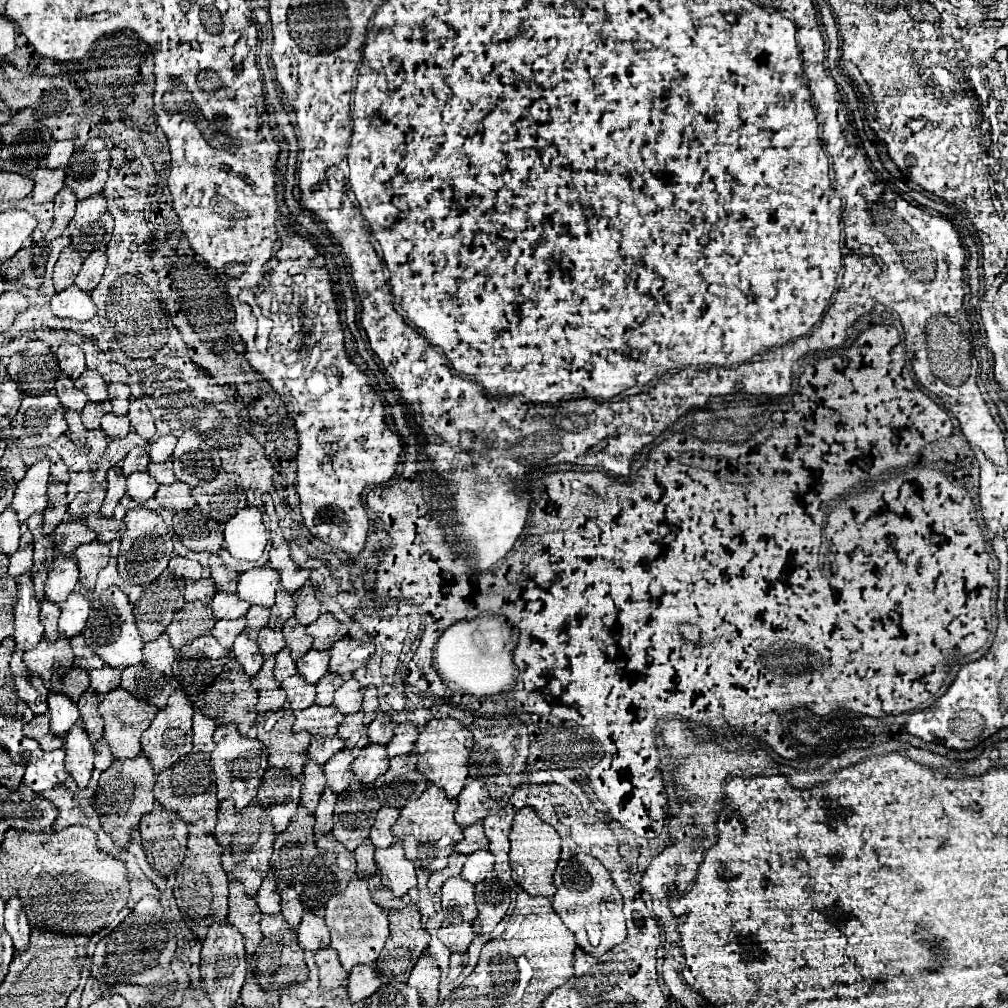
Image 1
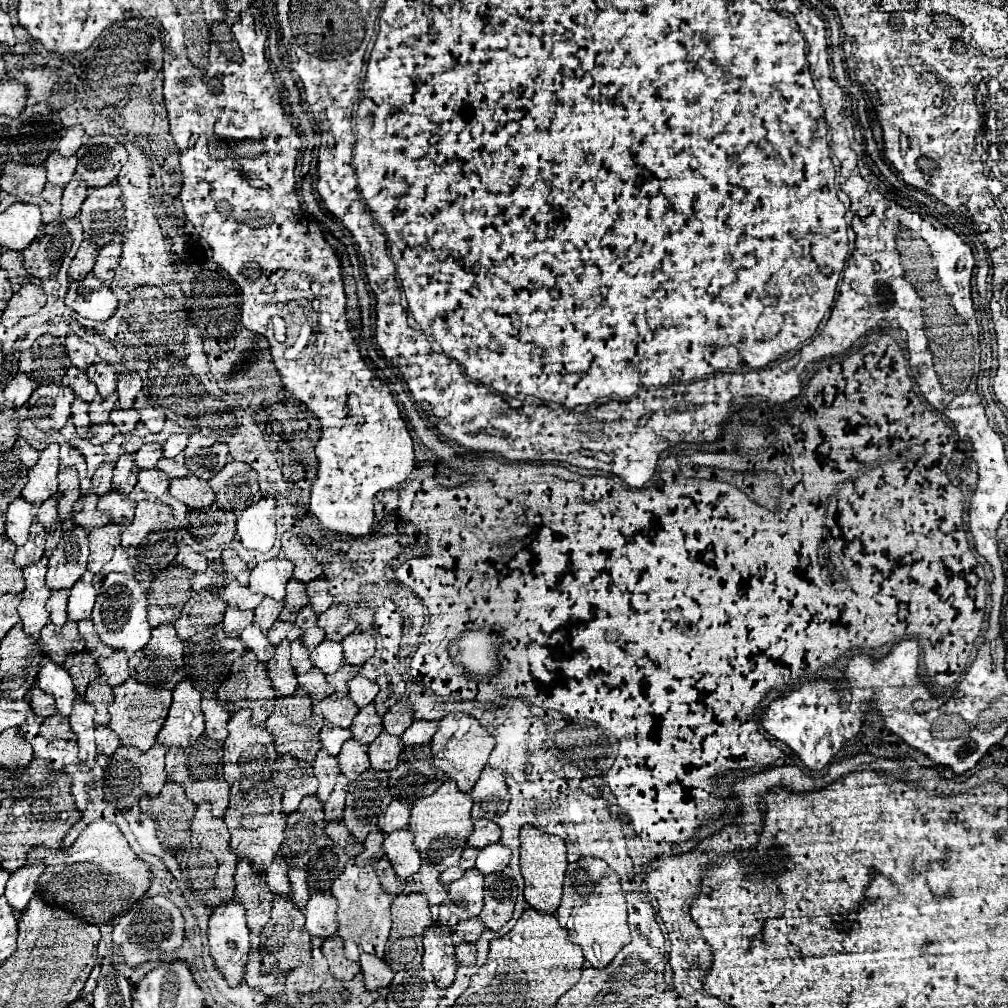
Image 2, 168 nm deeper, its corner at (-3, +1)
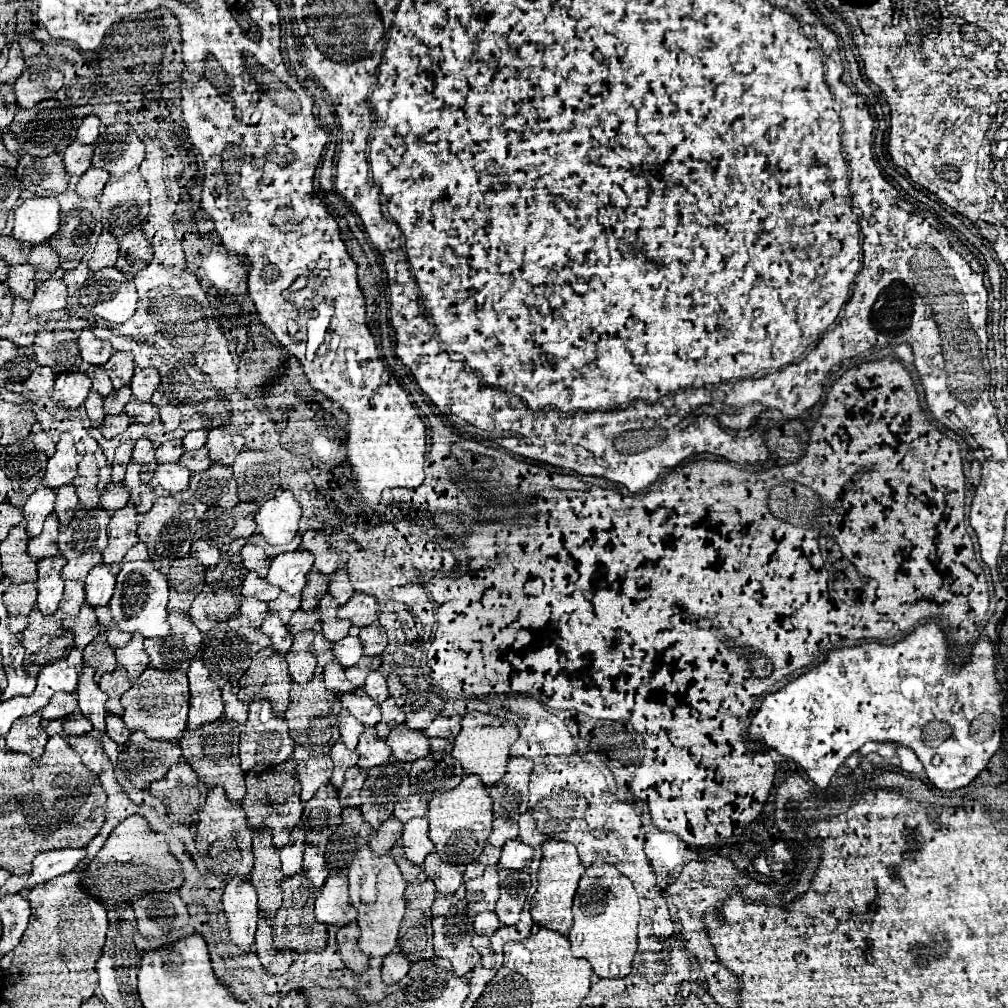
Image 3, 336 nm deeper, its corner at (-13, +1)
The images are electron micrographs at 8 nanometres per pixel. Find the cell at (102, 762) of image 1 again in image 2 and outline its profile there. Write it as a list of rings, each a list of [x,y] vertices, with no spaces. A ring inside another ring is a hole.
[[[97,725],[95,727],[95,737],[97,737],[97,745],[99,745],[101,753],[105,753],[105,755],[111,755],[119,747],[117,733],[113,733],[107,725]]]

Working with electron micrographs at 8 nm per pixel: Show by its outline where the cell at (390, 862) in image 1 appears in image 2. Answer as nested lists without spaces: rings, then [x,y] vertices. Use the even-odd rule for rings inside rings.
[[[399,829],[397,833],[387,835],[383,849],[401,879],[409,879],[419,871],[421,857],[417,853],[417,847],[413,845],[413,833],[409,833],[409,829]]]

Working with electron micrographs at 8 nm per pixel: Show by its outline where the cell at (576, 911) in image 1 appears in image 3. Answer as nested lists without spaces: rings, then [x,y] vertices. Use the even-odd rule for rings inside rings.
[[[593,863],[583,873],[583,903],[575,903],[573,927],[569,931],[571,951],[591,963],[599,977],[625,977],[637,951],[639,897],[633,883],[615,865]]]

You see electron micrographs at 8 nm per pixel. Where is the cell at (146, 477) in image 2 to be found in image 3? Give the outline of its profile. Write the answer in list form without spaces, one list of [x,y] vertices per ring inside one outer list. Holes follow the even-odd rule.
[[[167,463],[167,465],[157,465],[155,469],[155,481],[169,493],[177,495],[183,489],[187,489],[191,479],[191,471],[187,467],[181,467],[177,463]]]

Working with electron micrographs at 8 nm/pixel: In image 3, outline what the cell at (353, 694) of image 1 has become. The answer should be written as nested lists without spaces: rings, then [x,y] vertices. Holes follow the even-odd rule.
[[[375,671],[375,673],[371,673],[371,675],[367,677],[367,681],[365,681],[365,685],[363,685],[363,691],[365,691],[375,703],[383,703],[383,701],[389,697],[387,681],[385,681],[385,677],[383,677],[379,671]]]

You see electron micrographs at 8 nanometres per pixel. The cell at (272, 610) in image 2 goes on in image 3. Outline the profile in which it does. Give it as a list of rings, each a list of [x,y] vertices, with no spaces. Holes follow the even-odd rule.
[[[281,593],[275,601],[269,603],[269,615],[277,615],[281,621],[287,623],[291,615],[299,609],[299,601],[301,601],[301,595]]]

